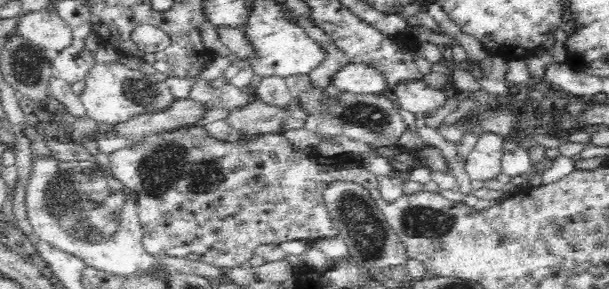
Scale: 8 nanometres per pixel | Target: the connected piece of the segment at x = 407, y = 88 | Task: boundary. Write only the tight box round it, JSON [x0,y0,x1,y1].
[391,80,447,115]

